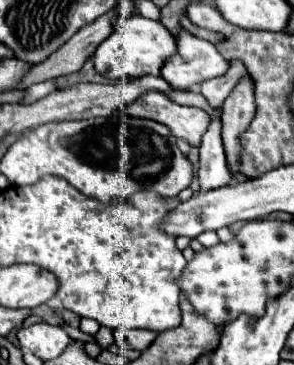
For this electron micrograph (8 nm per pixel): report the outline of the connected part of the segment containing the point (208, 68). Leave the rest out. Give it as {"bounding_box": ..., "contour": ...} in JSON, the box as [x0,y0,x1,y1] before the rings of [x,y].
{"bounding_box":[161,29,229,91],"contour":[[[185,29],[177,37],[177,55],[167,59],[161,69],[161,77],[179,91],[191,91],[203,81],[221,77],[227,73],[229,63],[221,57],[213,43],[199,39]]]}

